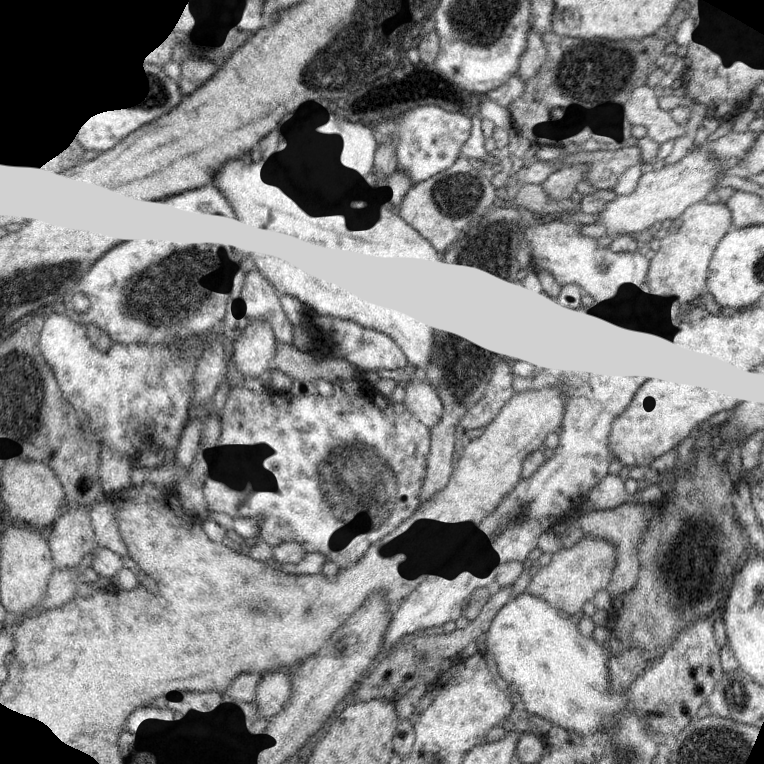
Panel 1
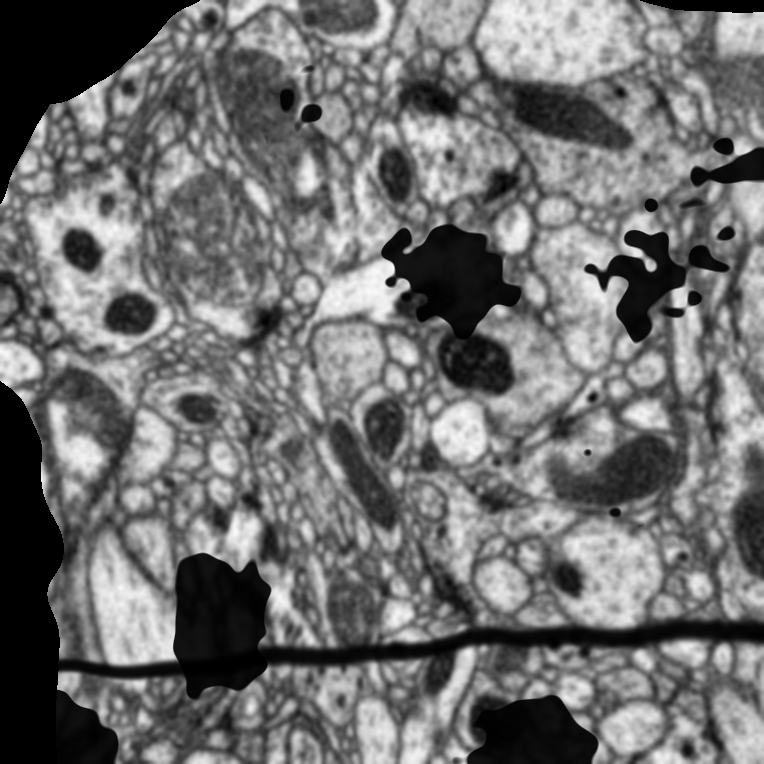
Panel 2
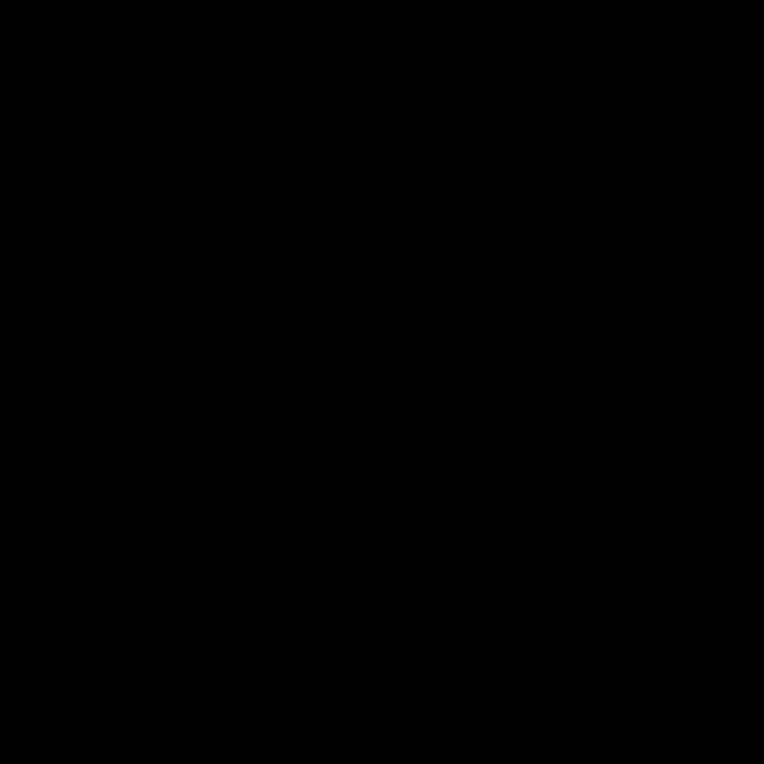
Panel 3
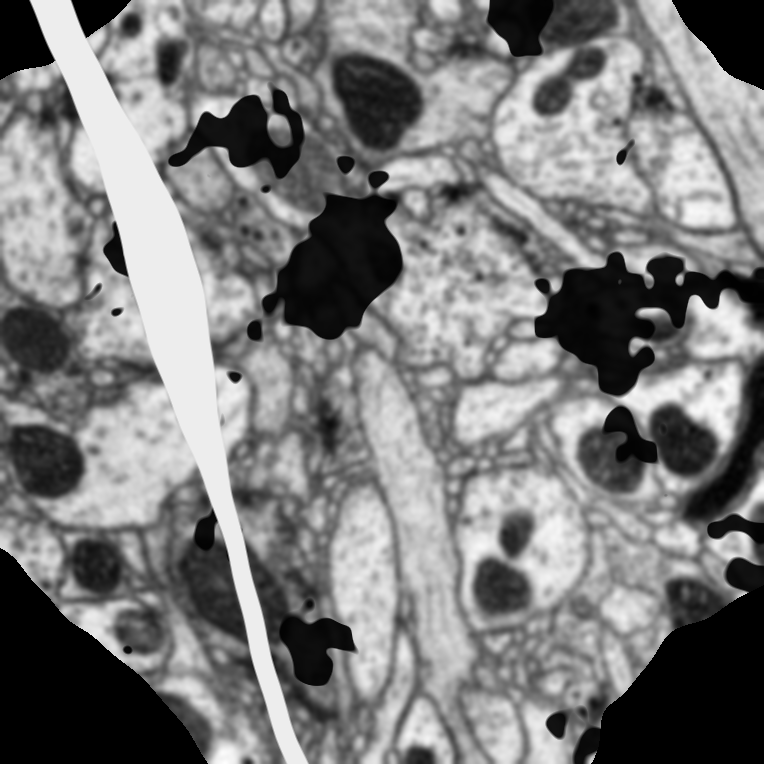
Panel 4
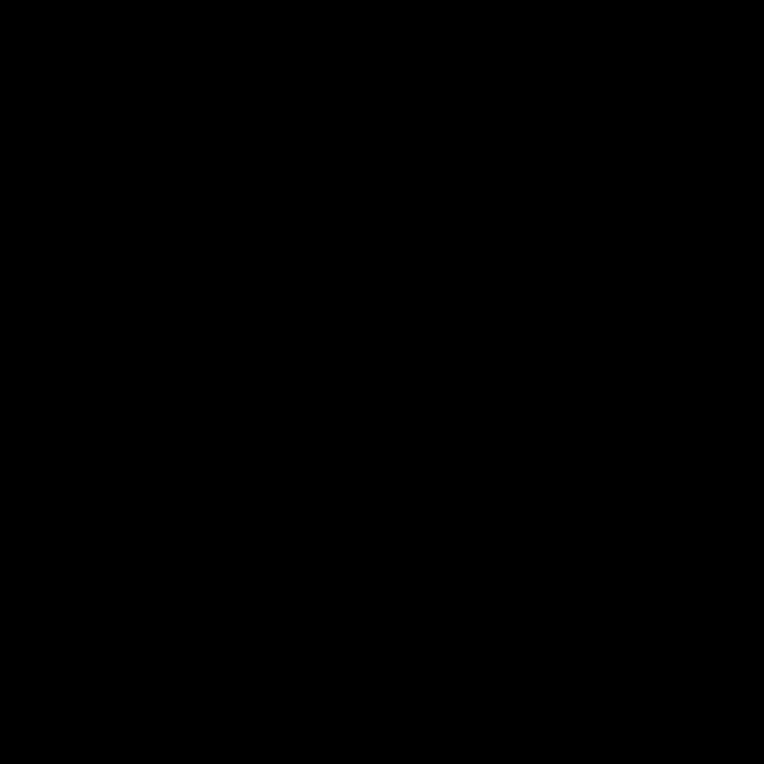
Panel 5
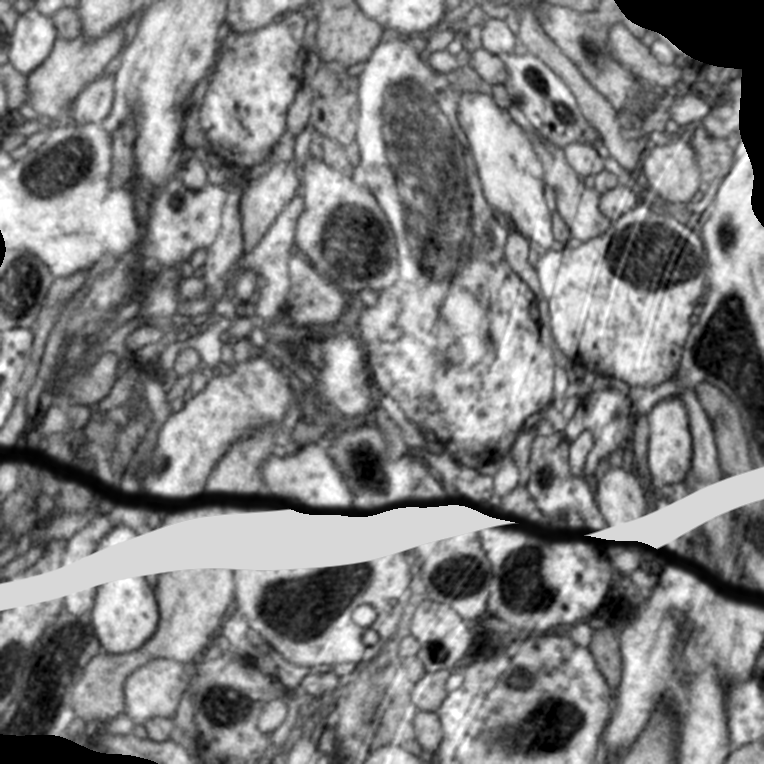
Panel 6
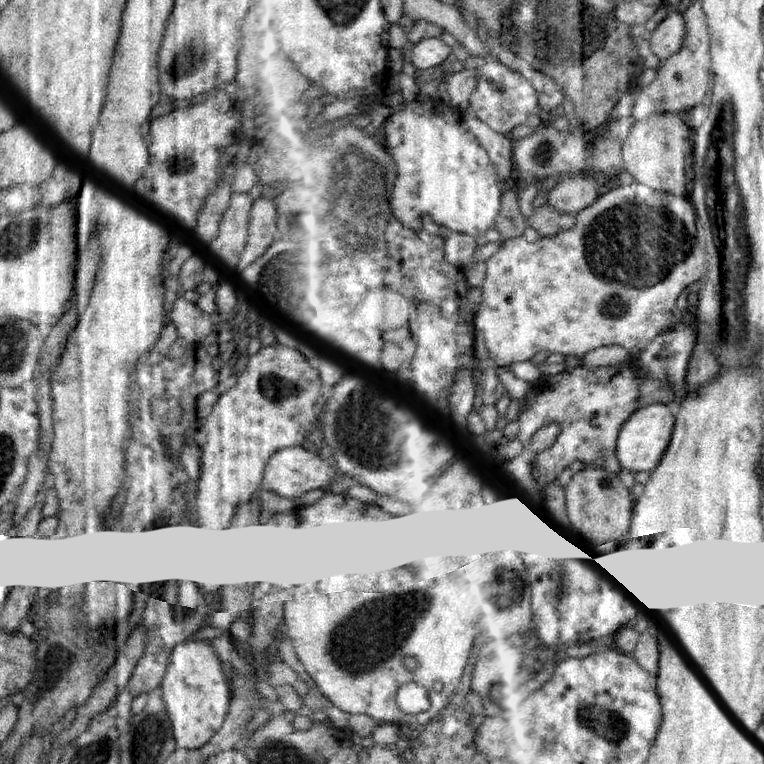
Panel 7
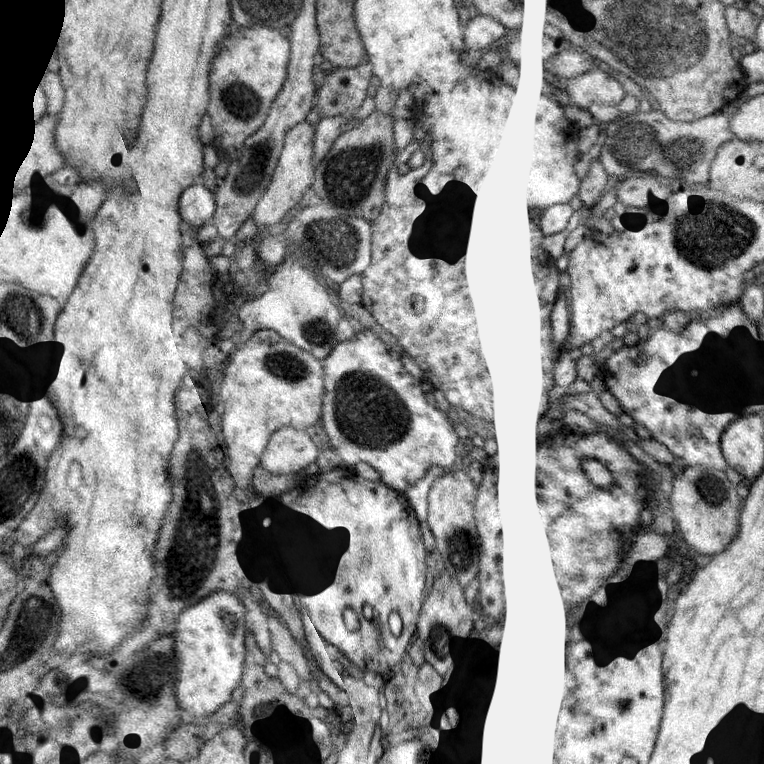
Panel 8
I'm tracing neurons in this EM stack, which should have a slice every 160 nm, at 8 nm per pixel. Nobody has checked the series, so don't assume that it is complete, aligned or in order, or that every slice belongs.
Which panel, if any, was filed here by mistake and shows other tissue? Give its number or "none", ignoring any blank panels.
2

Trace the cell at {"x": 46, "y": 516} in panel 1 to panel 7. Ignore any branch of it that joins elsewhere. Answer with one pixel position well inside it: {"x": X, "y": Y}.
{"x": 571, "y": 195}

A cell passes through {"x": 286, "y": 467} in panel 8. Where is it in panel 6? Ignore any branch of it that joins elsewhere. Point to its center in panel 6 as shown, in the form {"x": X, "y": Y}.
{"x": 311, "y": 478}

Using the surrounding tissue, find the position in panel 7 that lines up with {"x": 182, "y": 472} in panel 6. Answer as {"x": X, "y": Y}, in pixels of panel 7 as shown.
{"x": 209, "y": 488}

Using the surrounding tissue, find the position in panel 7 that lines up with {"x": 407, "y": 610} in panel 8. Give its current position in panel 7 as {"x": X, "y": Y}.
{"x": 448, "y": 666}

